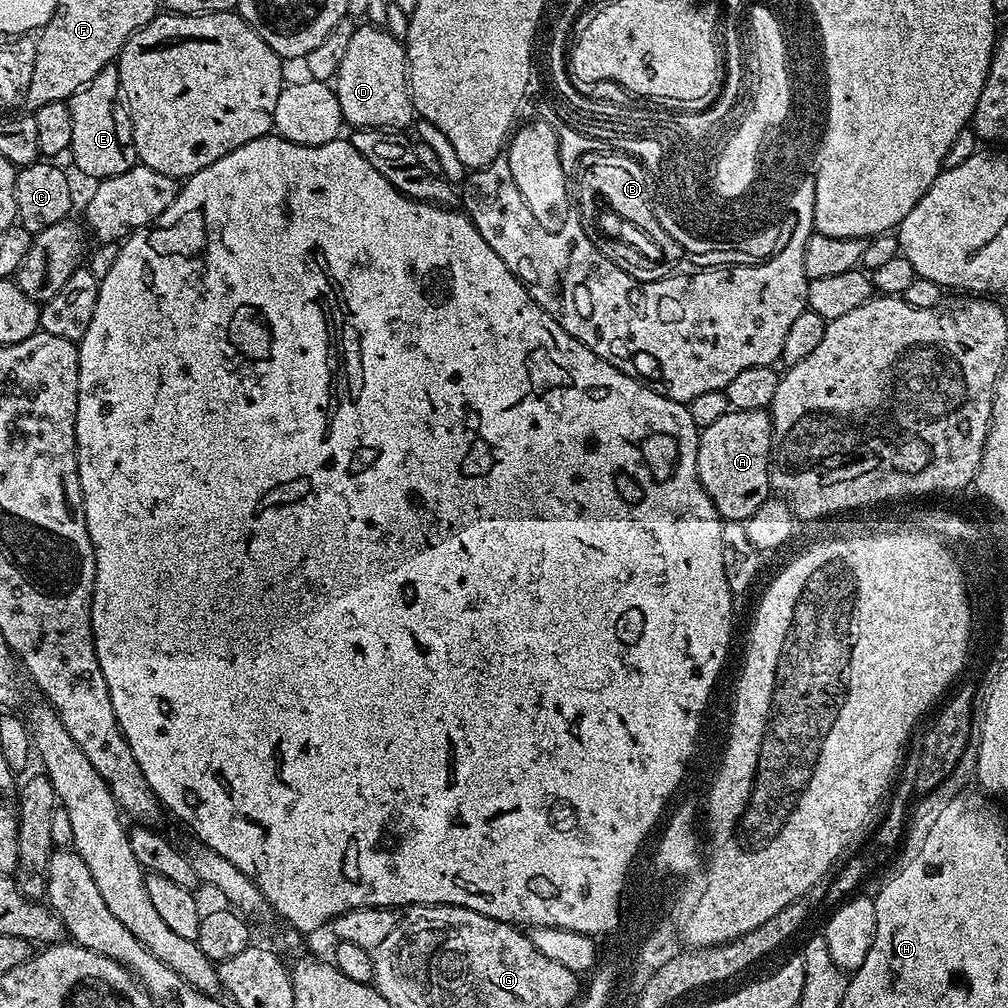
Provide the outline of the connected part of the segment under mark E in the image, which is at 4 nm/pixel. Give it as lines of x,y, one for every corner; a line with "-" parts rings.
115,63
102,66
91,82
68,97
66,103
71,123
70,157
82,175
93,176
93,181
99,182
126,174
126,170
137,164
132,123
120,94
120,69

